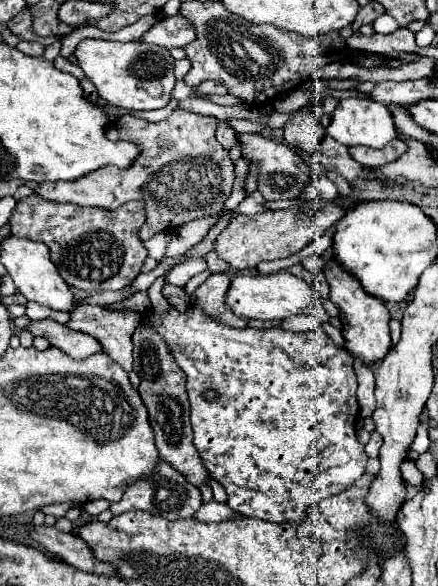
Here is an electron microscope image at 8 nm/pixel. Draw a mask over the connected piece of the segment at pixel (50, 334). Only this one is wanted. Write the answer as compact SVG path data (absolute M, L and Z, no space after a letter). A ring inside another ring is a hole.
M39 319L39 321L29 321L27 327L23 327L25 331L29 331L31 335L41 335L45 337L51 345L63 349L67 355L71 355L73 359L85 359L87 355L93 355L95 351L103 351L99 347L99 341L93 339L87 333L69 329L53 319Z

